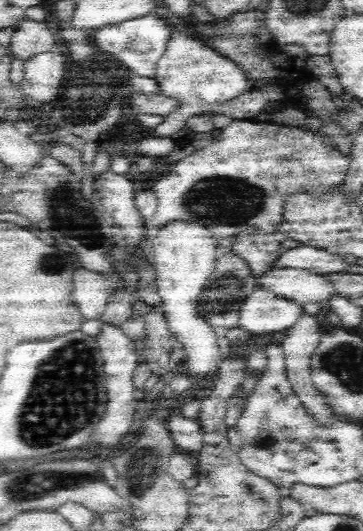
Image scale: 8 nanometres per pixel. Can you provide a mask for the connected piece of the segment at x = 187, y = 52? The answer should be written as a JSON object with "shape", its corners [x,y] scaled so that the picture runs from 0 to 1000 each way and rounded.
{"shape":[[[499,45],[474,53],[474,68],[435,117],[427,149],[444,173],[493,188],[499,196],[496,203],[452,220],[449,230],[421,241],[424,256],[441,260],[471,260],[496,249],[526,218],[573,215],[595,196],[617,196],[691,169],[691,153],[653,121],[573,89]]]}

